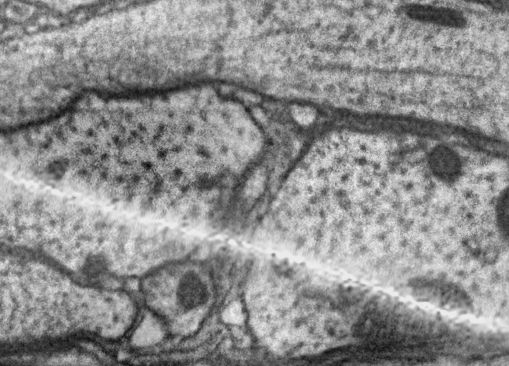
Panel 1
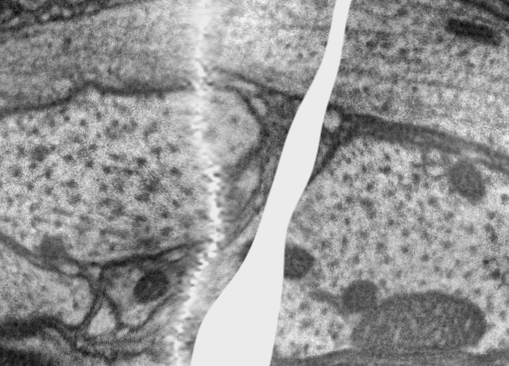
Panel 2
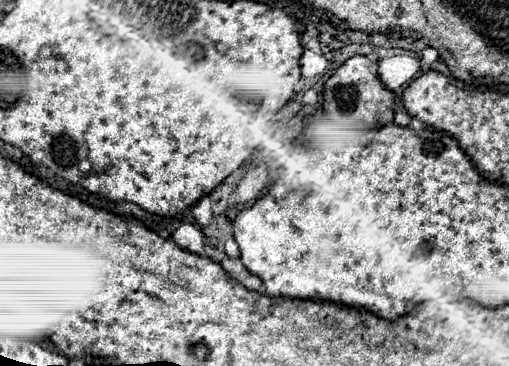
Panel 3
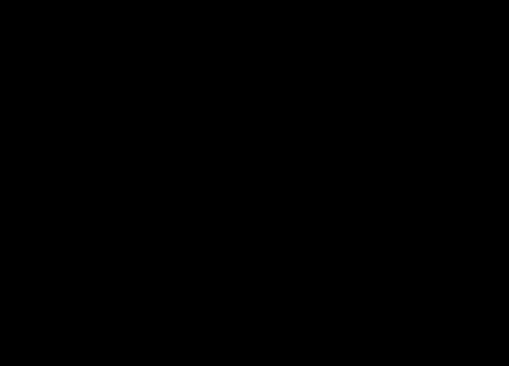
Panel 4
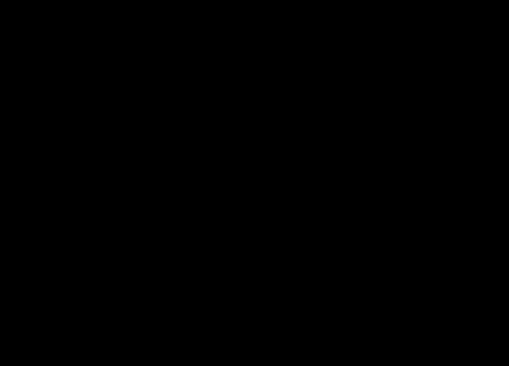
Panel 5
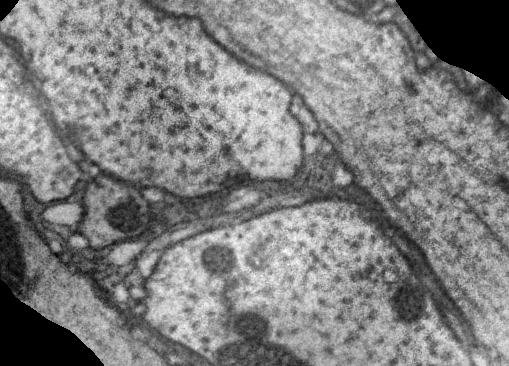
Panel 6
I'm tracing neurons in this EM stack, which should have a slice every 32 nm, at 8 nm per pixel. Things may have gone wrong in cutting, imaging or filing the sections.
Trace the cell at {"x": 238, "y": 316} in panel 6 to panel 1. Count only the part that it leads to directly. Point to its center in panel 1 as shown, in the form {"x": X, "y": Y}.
{"x": 357, "y": 247}

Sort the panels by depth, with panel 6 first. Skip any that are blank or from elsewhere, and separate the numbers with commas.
6, 2, 1, 3

